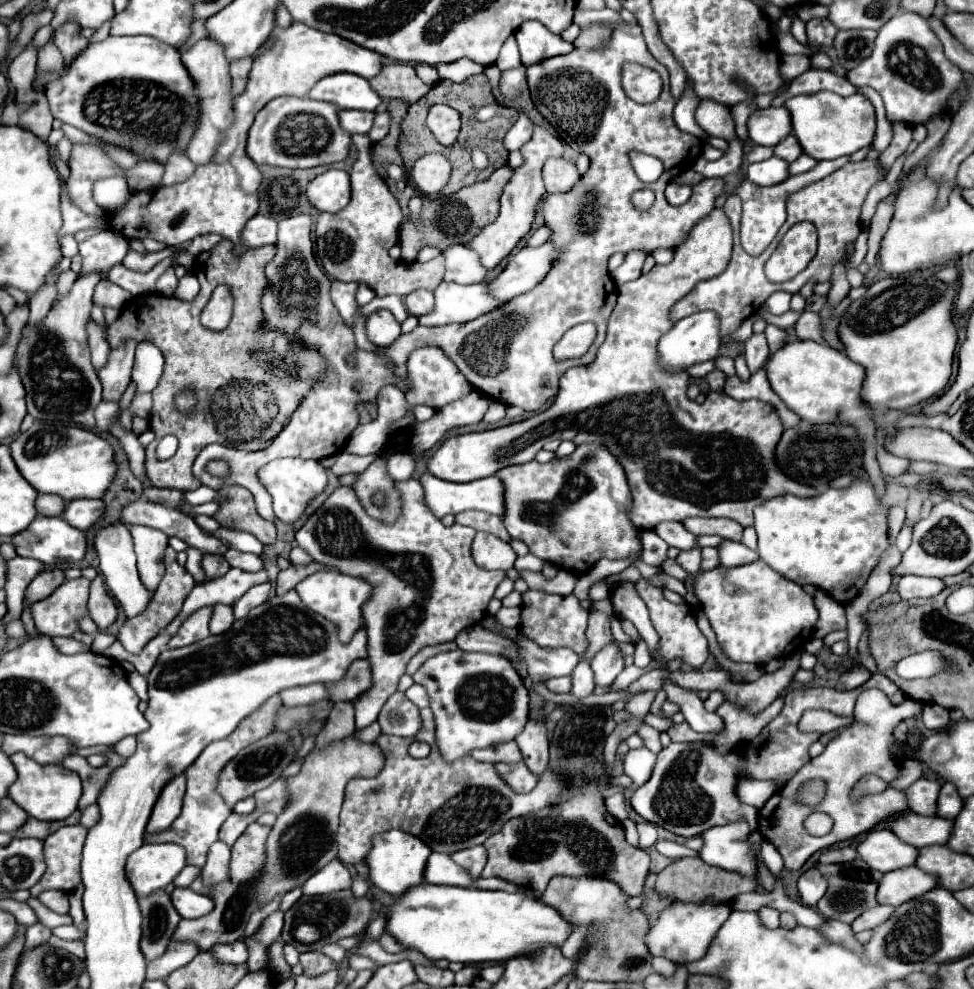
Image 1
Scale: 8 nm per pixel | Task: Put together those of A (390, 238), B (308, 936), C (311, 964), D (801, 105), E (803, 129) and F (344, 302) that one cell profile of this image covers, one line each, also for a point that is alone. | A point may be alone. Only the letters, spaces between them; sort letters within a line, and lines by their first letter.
A
B
C
D E
F

